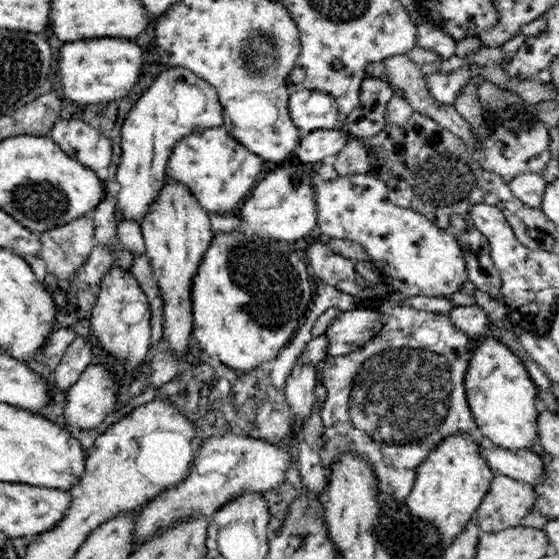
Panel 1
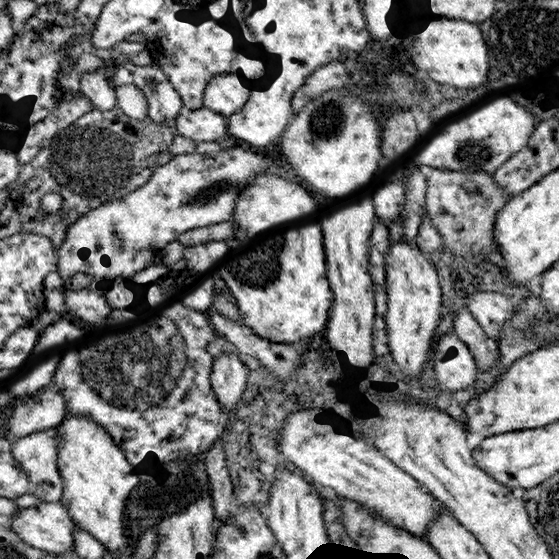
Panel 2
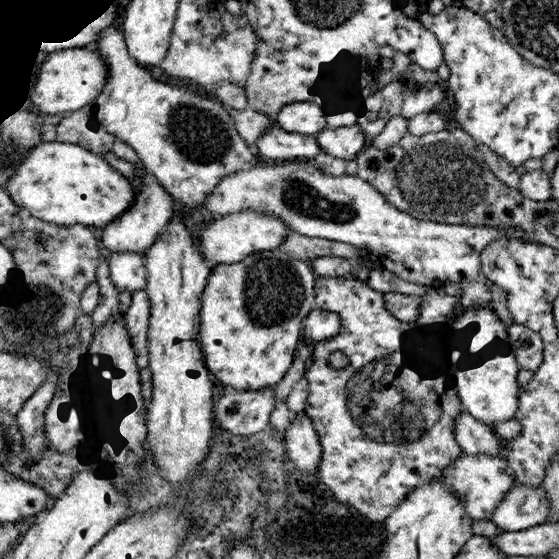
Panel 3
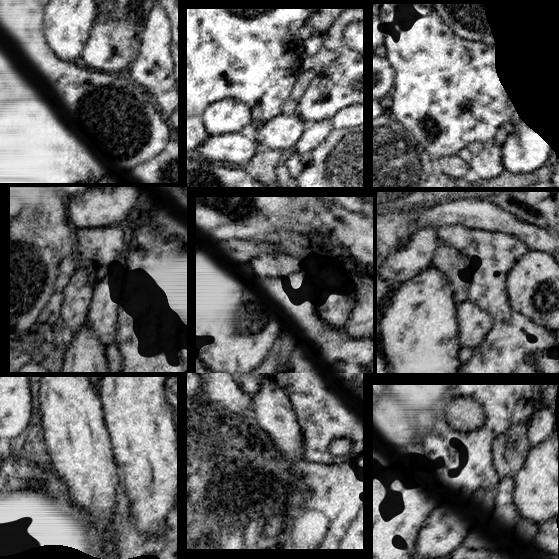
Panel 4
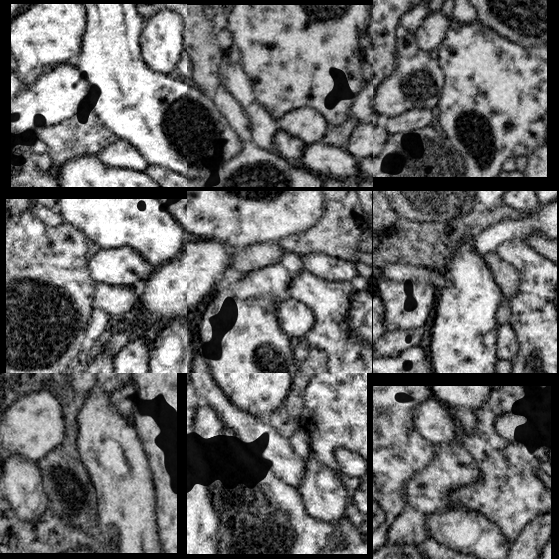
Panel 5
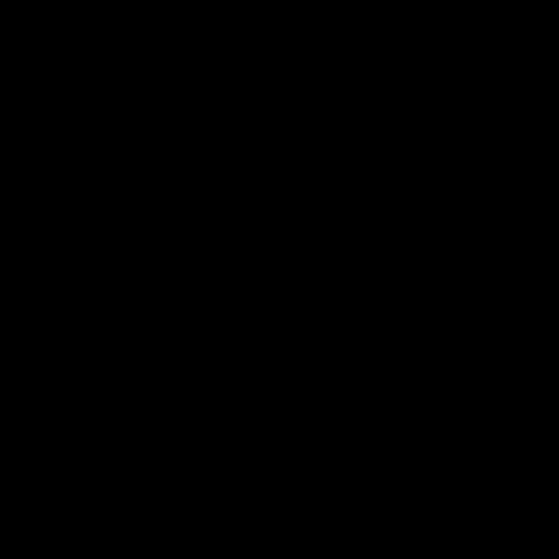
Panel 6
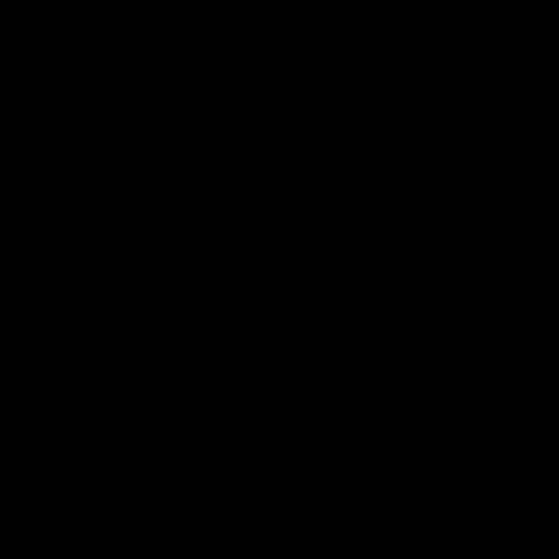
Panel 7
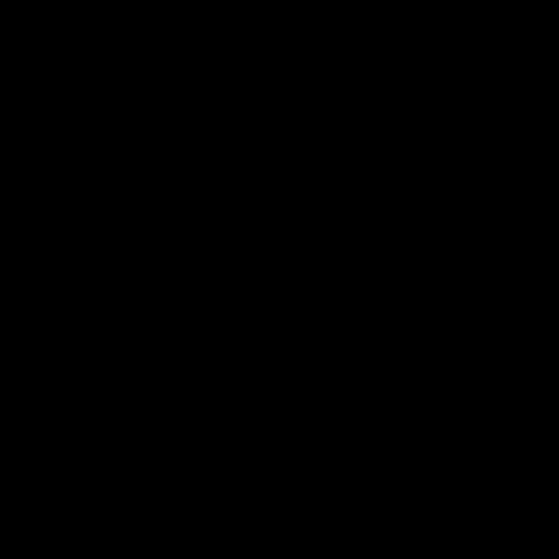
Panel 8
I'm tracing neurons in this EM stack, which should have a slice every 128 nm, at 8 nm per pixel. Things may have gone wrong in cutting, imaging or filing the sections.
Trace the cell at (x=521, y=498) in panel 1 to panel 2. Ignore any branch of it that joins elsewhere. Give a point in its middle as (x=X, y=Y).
(x=37, y=454)

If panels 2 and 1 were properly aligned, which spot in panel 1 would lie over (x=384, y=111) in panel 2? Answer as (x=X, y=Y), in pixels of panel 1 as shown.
(x=152, y=130)

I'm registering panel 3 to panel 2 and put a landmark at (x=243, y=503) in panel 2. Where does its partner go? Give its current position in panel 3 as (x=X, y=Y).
(x=291, y=542)

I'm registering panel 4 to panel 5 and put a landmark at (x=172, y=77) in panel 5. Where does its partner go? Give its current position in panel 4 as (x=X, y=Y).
(x=81, y=67)

